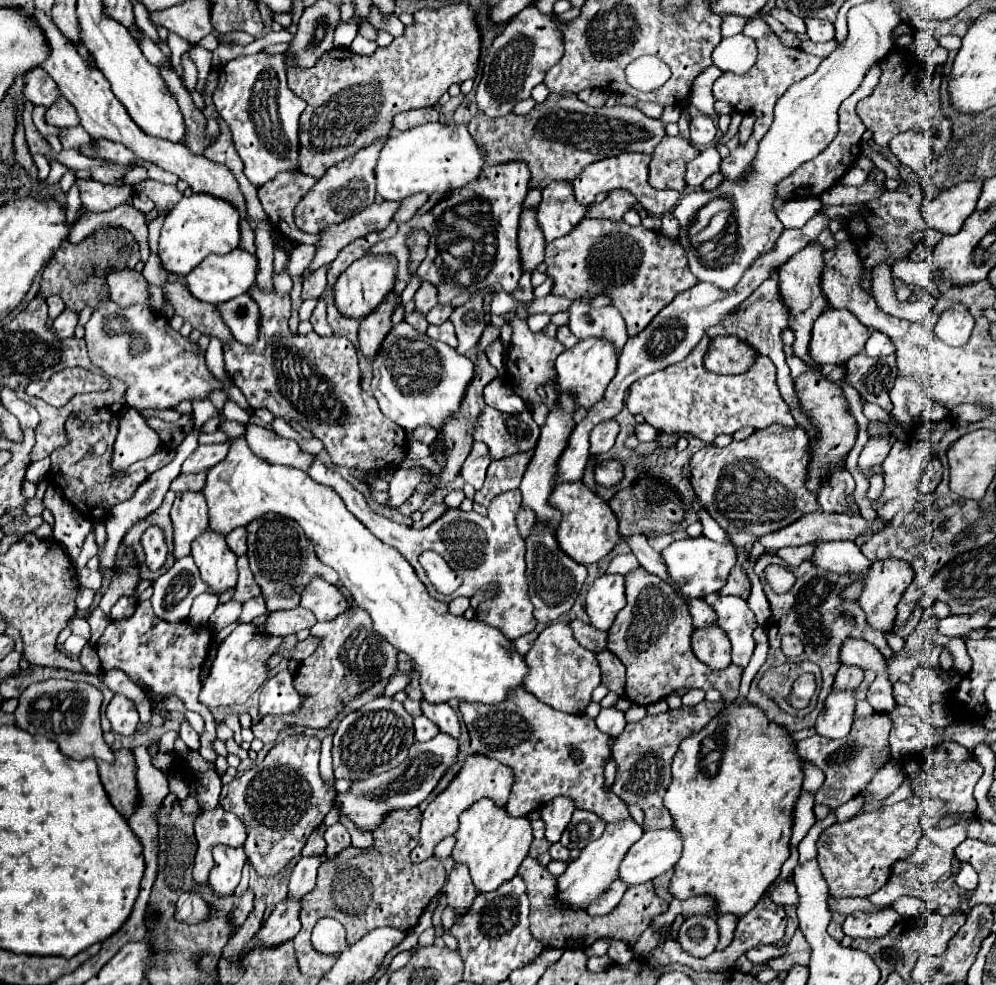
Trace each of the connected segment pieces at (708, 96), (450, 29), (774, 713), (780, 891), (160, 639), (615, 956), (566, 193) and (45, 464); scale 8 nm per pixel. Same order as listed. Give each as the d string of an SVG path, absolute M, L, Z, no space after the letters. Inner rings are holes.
M716 66L706 68L692 84L692 96L690 96L690 104L696 106L700 112L708 114L708 116L718 116L714 112L714 96L712 96L712 84L714 80L722 74L722 70L718 70Z
M450 4L440 10L418 10L414 20L416 24L408 26L404 36L396 38L388 48L378 48L370 56L354 54L350 48L334 48L308 70L288 70L290 90L308 104L300 116L298 132L298 170L302 174L320 180L330 166L354 156L374 140L386 140L392 130L394 114L434 106L452 84L462 84L464 80L476 76L480 58L480 32L474 24L474 12L466 4Z
M804 560L798 568L790 568L792 574L796 576L796 582L794 586L786 592L786 594L776 594L772 592L770 584L764 582L764 592L768 596L768 602L770 602L770 610L772 610L772 618L770 618L770 624L768 624L768 642L770 642L770 650L768 650L768 658L766 658L766 664L764 668L758 670L756 676L751 682L751 686L747 695L747 699L753 705L756 705L762 709L767 718L776 722L778 726L784 726L788 732L796 732L796 730L802 730L802 728L812 728L818 714L822 712L824 708L824 702L826 702L826 696L830 694L830 688L832 688L832 682L834 682L834 674L838 672L838 650L842 648L842 638L860 638L860 640L866 640L870 644L874 644L882 656L886 660L894 658L896 652L886 644L886 638L882 632L874 630L868 622L866 622L866 614L864 610L858 606L858 602L850 602L850 600L842 600L840 598L840 592L850 586L852 582L862 582L862 578L846 578L846 576L840 576L840 574L834 574L834 572L824 572L820 568L814 568L810 566L808 560ZM784 634L796 634L802 642L804 642L804 648L806 652L802 654L798 661L810 660L810 662L816 662L822 670L822 676L824 676L824 686L822 686L822 692L819 694L818 704L816 708L804 716L804 718L798 718L798 716L790 716L786 712L782 712L777 703L772 698L763 695L763 692L758 688L758 680L762 678L762 674L770 668L770 666L780 666L782 662L789 661L789 658L782 654L780 650L780 638Z
M788 878L788 880L780 880L776 882L772 888L770 888L770 898L780 904L780 906L786 906L786 904L796 904L798 902L798 894L794 890L794 882Z
M150 600L138 602L134 616L126 620L112 620L110 626L100 636L96 650L102 662L102 670L122 670L134 684L146 686L152 694L158 696L174 696L178 698L186 710L198 712L204 718L204 734L200 756L214 764L218 754L212 750L216 740L216 724L212 712L198 702L200 694L200 666L208 656L212 642L212 632L208 626L194 628L186 622L182 624L168 624L162 622L154 610Z
M606 938L606 940L610 940L612 942L612 946L608 948L608 956L612 958L612 960L616 960L616 962L628 962L634 954L630 952L630 948L628 948L628 944L624 944L624 942L618 942L616 938Z
M552 182L550 186L546 186L536 214L546 244L570 234L574 226L584 218L586 210L586 206L580 206L574 200L572 184Z
M44 458L44 460L38 460L38 462L32 462L28 466L28 472L26 472L26 480L38 484L40 480L44 480L48 476L48 470L50 470L50 460Z

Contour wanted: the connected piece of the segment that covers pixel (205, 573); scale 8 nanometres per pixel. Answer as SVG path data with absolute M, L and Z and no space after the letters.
M206 530L192 544L192 558L200 570L202 582L208 584L212 594L220 596L236 586L236 554L230 552L222 534Z

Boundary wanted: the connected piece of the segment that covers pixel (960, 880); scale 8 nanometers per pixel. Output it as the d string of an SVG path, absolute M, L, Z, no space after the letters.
M962 864L958 876L956 876L956 884L962 890L976 890L978 886L978 874L974 872L974 868L970 864Z

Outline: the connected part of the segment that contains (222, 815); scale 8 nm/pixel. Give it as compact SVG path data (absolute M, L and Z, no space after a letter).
M216 808L210 812L202 812L196 818L194 830L198 840L198 852L192 868L192 878L196 884L206 884L208 874L214 866L212 848L218 844L240 848L246 840L246 828L232 812L226 812L224 808Z

